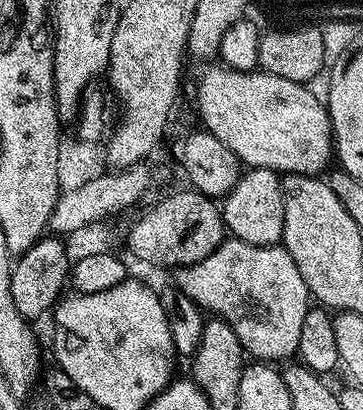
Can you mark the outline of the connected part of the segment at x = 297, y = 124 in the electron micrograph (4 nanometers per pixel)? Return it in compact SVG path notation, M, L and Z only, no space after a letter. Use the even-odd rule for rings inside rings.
M224 65L206 67L209 68L197 79L200 126L219 137L219 141L223 141L223 145L227 145L227 149L231 149L231 153L235 153L246 168L262 167L285 175L320 176L330 166L329 159L331 163L335 152L329 108L309 92L310 88L306 84L287 81L287 77L275 77L260 69L236 71L234 67Z

